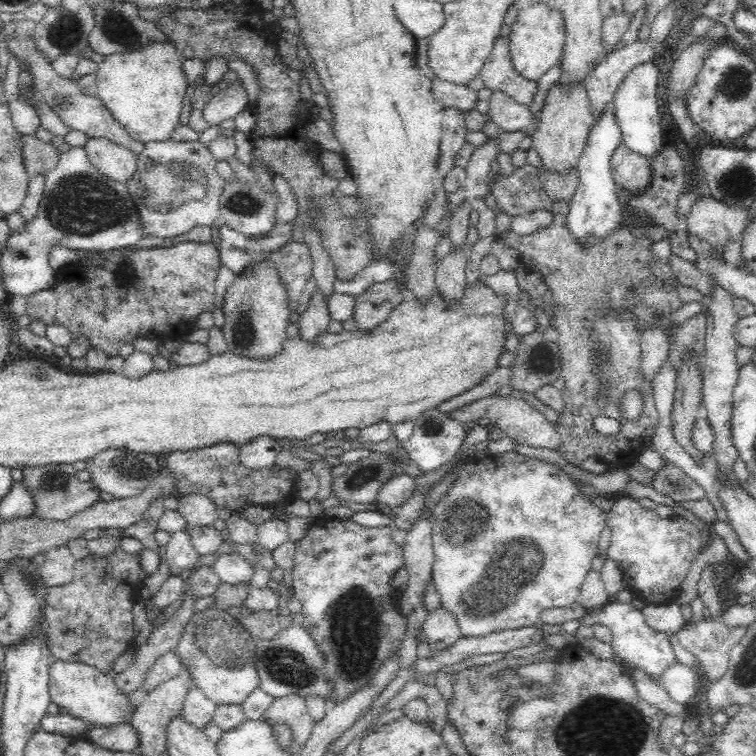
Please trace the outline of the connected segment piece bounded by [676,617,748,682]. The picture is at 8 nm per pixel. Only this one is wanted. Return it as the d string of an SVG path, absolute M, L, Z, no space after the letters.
M699 618L688 621L676 634L680 645L704 665L701 678L718 680L729 664L730 648L737 644L748 630L748 625L728 627L722 621Z

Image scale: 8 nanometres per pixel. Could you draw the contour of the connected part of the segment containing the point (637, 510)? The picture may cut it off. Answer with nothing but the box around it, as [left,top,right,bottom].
[606,495,704,604]

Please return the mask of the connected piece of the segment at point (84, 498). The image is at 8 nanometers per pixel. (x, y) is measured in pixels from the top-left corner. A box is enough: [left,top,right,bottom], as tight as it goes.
[22,464,100,521]

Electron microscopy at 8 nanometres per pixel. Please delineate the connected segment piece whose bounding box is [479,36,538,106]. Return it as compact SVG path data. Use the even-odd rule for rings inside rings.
M509 38L494 40L491 56L479 73L487 89L500 90L519 104L530 105L537 89L536 81L528 81L516 73L509 52Z

